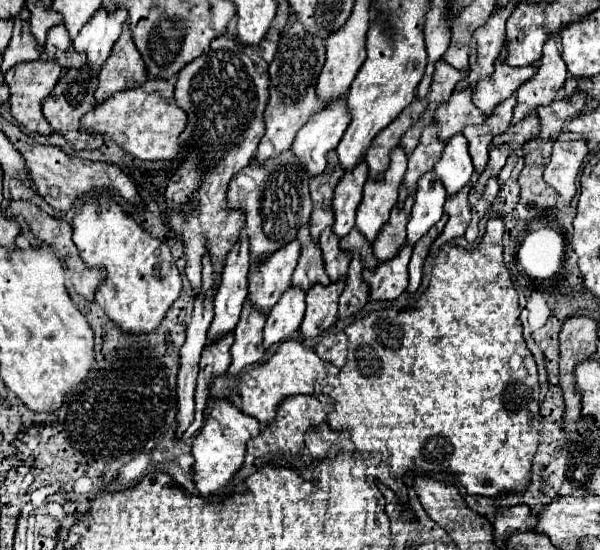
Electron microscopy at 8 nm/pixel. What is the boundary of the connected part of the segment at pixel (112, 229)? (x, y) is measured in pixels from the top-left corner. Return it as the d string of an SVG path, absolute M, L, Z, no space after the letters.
M93 199L85 203L75 219L73 219L73 243L79 249L81 259L87 267L103 267L107 271L107 281L99 287L95 296L96 302L102 306L105 315L127 333L151 333L159 327L165 313L173 305L173 301L181 295L181 273L173 263L173 255L169 247L151 237L143 227L139 227L113 199Z

